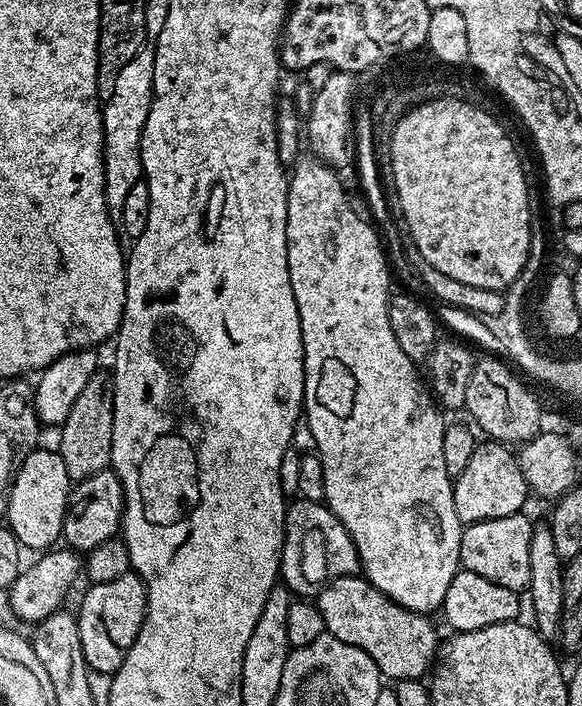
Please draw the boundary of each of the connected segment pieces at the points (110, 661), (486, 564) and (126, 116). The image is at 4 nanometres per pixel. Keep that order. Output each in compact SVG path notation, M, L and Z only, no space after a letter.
M129 570L108 584L93 584L87 590L89 592L85 594L78 611L78 648L93 673L114 674L120 669L125 652L136 640L136 634L144 624L144 615L148 609L148 589L139 575Z
M524 514L479 520L460 533L460 568L473 572L498 586L513 590L527 589L531 582L531 536L533 521Z
M141 51L116 76L114 94L107 97L102 108L104 118L105 195L113 209L123 209L128 204L130 190L142 180L144 163L140 157L140 139L152 104L152 63L154 51Z

